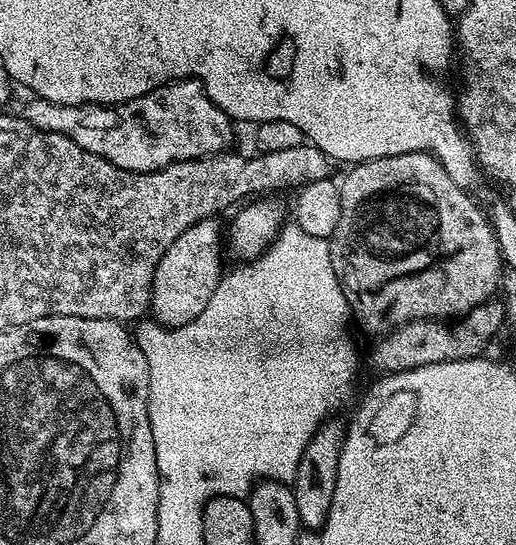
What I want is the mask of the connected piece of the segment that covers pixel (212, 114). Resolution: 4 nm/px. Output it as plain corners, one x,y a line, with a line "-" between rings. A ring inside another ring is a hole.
197,79
172,81
121,105
61,105
37,95
29,99
20,109
20,116
32,127
64,135
84,147
84,151
137,173
229,150
235,128
230,116
207,95

